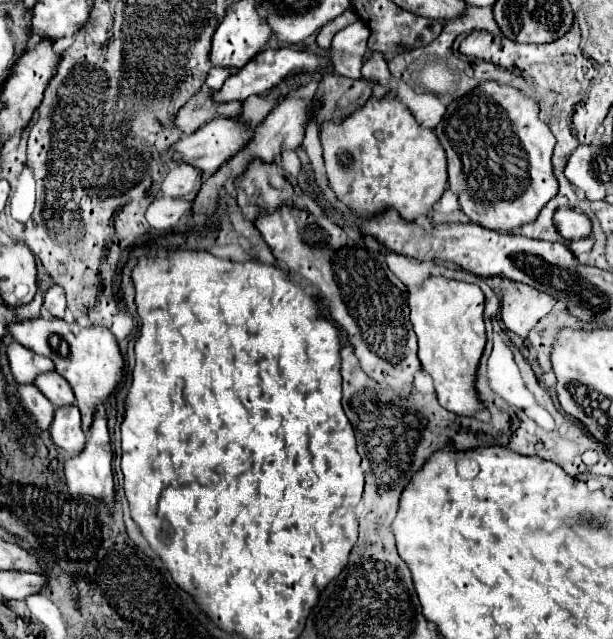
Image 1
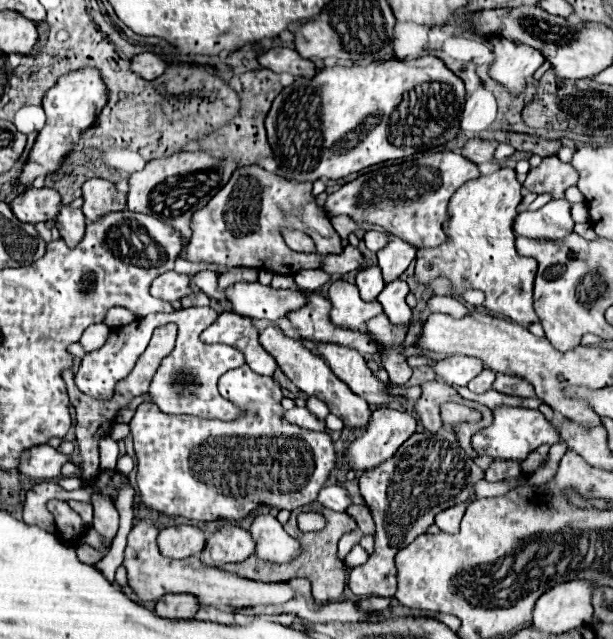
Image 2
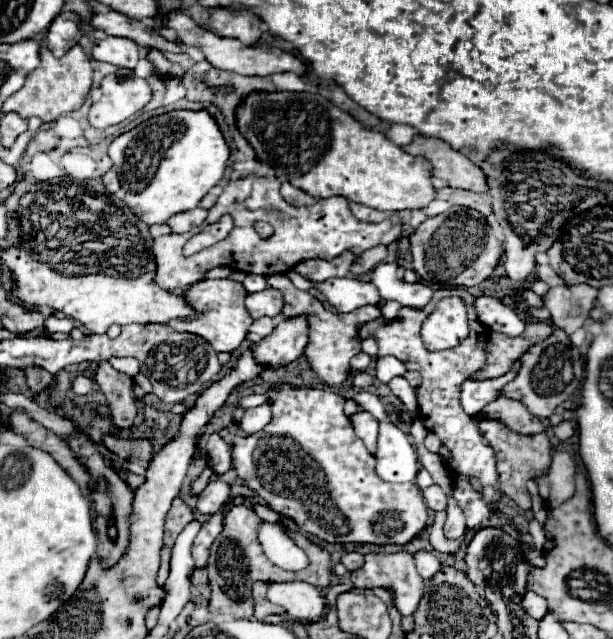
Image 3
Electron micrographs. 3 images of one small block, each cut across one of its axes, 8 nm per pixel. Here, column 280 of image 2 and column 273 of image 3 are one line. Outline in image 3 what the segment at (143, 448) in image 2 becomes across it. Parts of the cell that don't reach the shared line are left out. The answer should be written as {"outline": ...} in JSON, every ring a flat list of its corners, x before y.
{"outline":[[278,386,268,396,274,400,272,422,248,438,236,436,230,446,232,468,236,470,238,478,250,490,254,490,268,508,290,516,304,532,310,532,330,544,406,544,426,528,430,516,422,490,414,482,390,484,376,476,376,458,368,454,364,442,354,434,350,418,344,416,346,398,324,390,290,386]]}

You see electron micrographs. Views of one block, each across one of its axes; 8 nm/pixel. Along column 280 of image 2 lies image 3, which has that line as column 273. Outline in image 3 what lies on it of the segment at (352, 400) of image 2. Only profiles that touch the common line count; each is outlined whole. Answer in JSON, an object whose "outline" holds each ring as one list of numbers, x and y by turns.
{"outline":[[304,316,288,318,278,324,278,328,266,336,262,342,258,342,254,350,254,358,276,370,280,366,288,366,296,358,304,354,304,348,308,344,308,322]]}

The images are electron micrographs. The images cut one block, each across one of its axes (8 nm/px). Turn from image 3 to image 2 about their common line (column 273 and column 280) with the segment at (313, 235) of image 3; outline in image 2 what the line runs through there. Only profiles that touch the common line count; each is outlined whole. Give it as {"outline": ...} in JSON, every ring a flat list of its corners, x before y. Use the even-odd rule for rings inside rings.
{"outline":[[256,164,236,168,230,182,202,210,194,212,190,228,192,238,186,246,186,260,198,264,216,264,220,268,244,266,294,276,302,270,320,268,324,254,342,252,342,238,312,196,312,182,284,180],[280,228,306,232,314,240,316,252,304,254,286,248]]}

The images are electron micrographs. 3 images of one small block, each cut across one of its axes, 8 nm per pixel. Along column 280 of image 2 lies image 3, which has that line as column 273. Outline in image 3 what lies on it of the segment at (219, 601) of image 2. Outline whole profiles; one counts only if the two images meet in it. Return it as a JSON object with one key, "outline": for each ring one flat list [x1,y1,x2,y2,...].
{"outline":[[272,582,268,600,282,606,294,620,314,622,314,618,322,618,326,612,326,598,308,582]]}

